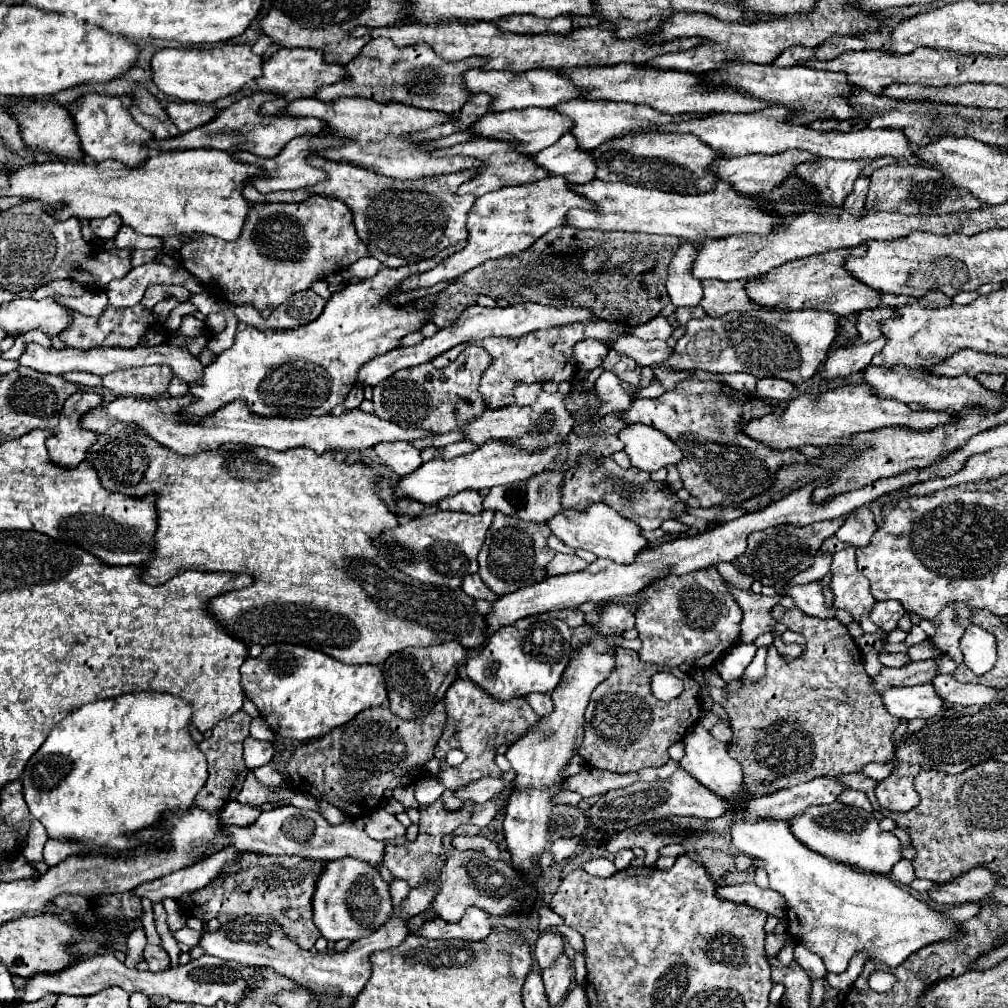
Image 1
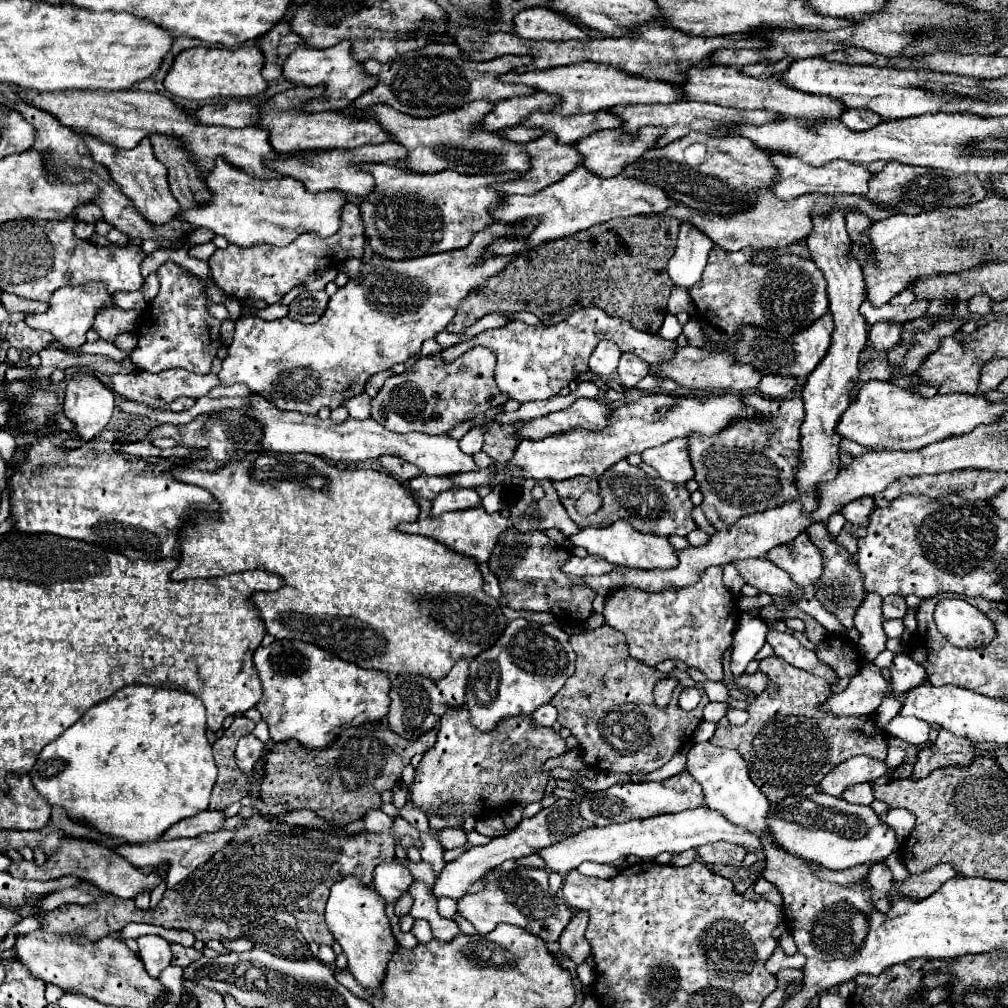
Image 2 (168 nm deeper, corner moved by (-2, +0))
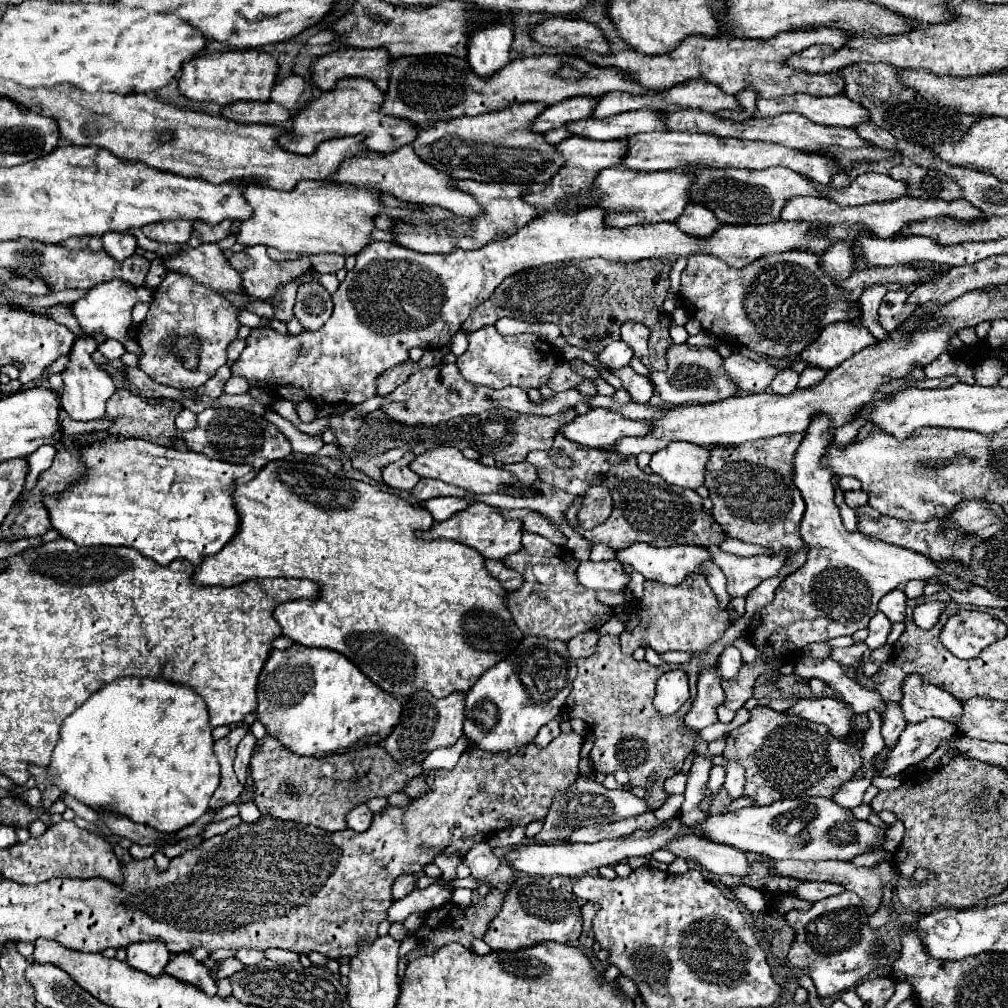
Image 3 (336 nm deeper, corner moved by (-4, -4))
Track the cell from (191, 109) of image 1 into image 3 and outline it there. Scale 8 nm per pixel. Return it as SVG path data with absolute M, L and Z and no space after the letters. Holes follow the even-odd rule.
M239 101L235 105L227 105L227 109L221 109L221 115L237 123L263 123L263 125L283 125L285 121L291 119L291 111L275 101L265 103Z

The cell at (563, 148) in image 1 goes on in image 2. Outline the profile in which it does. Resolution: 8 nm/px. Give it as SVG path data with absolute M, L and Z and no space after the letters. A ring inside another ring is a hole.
M645 127L639 133L639 141L619 143L621 131L623 129L605 129L579 139L575 149L583 157L583 167L603 179L619 175L621 169L629 165L629 161L639 157L645 149L655 147L657 137L663 133L663 129Z

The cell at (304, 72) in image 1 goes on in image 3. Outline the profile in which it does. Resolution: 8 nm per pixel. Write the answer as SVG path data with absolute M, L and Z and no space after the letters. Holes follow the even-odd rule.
M341 49L331 55L319 57L313 65L313 81L323 89L335 89L337 81L343 77L367 77L381 91L389 85L389 63L391 57L387 49Z

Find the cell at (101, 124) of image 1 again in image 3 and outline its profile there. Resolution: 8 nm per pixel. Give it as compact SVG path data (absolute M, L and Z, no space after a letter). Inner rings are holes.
M169 221L163 225L145 225L143 233L157 243L187 243L193 225L189 221Z

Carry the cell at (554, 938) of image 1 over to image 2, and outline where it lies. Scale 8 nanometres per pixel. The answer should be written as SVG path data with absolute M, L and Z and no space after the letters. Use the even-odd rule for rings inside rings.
M519 867L519 885L517 871L491 869L483 875L483 885L485 887L479 893L467 893L457 901L457 913L471 921L481 935L493 931L499 923L511 923L541 937L545 943L555 943L565 925L571 921L571 909L565 905L563 897L549 893L545 869Z

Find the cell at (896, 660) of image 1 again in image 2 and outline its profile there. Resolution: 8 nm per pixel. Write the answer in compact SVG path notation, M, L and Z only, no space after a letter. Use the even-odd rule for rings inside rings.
M899 653L895 655L891 667L891 681L893 681L893 689L897 689L899 695L907 693L909 689L917 687L921 683L921 679L927 677L925 667L921 663L917 663L911 655L907 653Z

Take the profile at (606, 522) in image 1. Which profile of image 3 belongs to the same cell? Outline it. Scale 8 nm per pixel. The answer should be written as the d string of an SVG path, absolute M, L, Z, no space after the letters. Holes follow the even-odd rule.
M635 543L629 549L617 551L617 557L621 563L633 565L633 569L639 571L645 579L665 585L679 585L687 577L703 573L701 565L705 561L711 561L707 547L677 545L657 549L643 543Z

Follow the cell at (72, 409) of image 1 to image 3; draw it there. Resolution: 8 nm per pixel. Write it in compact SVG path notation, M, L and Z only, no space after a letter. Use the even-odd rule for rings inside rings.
M91 337L77 339L75 345L71 347L69 363L65 365L65 371L61 373L61 377L63 377L61 407L75 421L101 419L105 415L105 403L115 393L115 383L113 383L111 375L105 369L101 369L97 363L93 363L93 359L91 359L91 353L95 349L97 349L97 341L95 339L91 339Z

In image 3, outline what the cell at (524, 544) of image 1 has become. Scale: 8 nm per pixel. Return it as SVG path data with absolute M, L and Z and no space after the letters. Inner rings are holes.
M525 531L523 549L503 559L503 563L511 569L517 569L525 577L523 587L509 595L509 607L513 611L513 619L525 635L557 639L567 643L569 639L573 639L583 631L599 629L613 617L613 609L609 605L599 603L595 591L585 589L577 581L575 573L579 567L579 559L575 559L569 549L557 547L541 535Z

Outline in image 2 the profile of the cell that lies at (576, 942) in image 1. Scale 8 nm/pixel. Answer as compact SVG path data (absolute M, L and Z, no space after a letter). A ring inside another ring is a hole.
M583 962L577 967L577 977L584 985L593 984L593 981L595 980L593 967L588 965L588 963Z

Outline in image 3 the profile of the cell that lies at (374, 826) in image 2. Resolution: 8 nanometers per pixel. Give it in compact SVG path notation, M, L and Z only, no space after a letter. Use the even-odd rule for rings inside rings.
M359 805L351 809L351 813L347 815L347 827L353 831L367 831L371 821L373 821L373 813L367 805Z

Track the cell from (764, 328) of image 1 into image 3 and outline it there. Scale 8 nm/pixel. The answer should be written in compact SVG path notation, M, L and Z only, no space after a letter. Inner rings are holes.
M845 321L827 325L819 339L801 353L801 359L815 367L833 369L835 365L841 365L847 357L871 345L877 345L877 339L861 323L857 325L853 321Z

